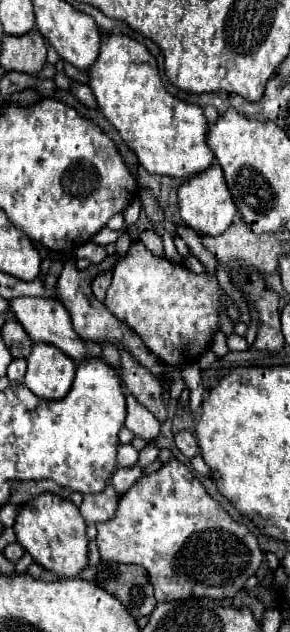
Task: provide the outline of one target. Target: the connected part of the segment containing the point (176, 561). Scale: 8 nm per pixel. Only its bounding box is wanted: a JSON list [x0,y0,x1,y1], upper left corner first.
[95,458,263,602]

